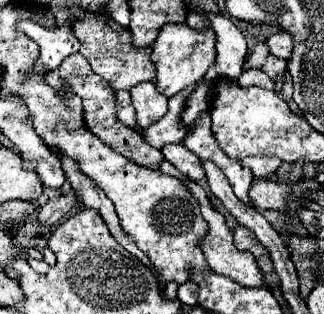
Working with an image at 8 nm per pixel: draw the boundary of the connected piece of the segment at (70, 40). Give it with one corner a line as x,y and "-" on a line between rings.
27,18
17,24
17,30
25,32
31,40
39,44
39,54
45,54
45,58
49,58
49,68
55,68
65,56
79,52
79,40
77,36
73,36
73,26
69,18
65,18
63,22
57,20
53,24
53,30
45,24
35,22
33,18

